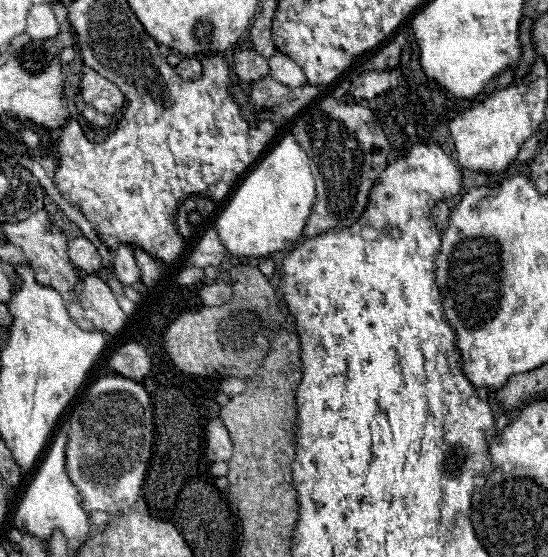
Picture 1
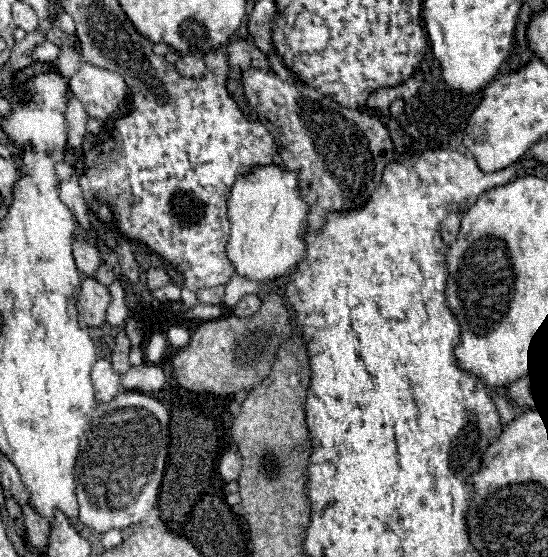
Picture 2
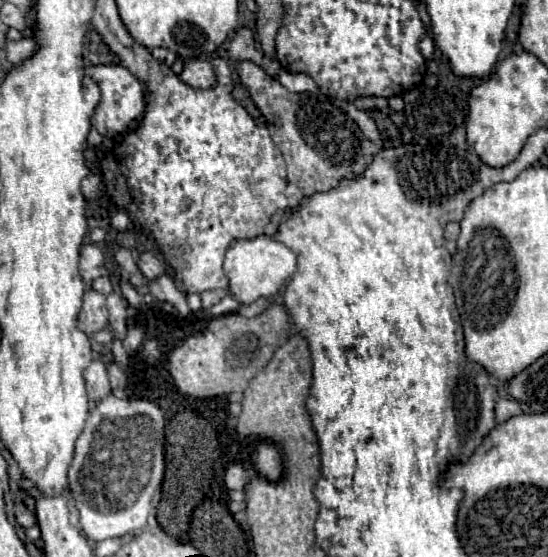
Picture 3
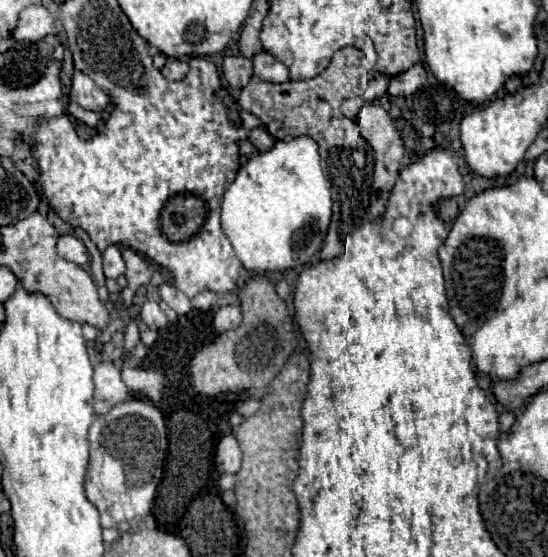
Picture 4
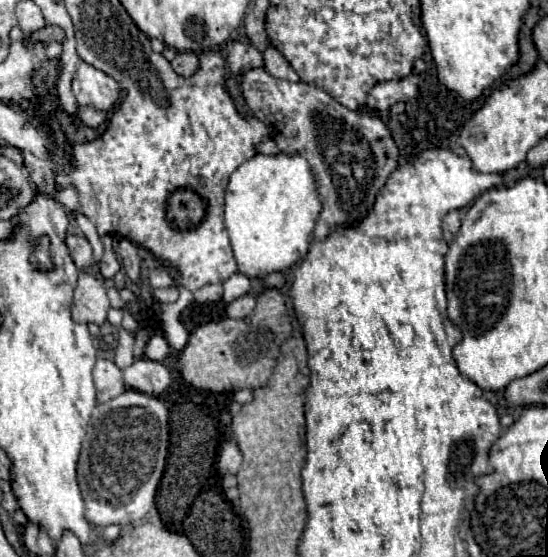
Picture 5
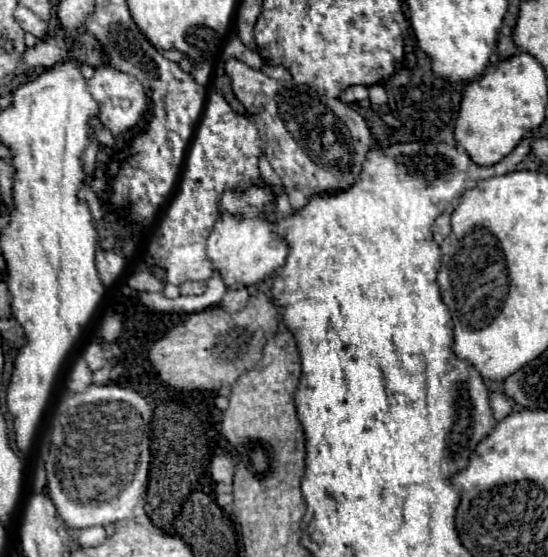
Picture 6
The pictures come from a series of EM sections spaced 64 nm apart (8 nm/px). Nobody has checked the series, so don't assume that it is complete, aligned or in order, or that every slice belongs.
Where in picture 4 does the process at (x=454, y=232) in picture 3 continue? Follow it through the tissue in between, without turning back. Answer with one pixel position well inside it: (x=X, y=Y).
(x=448, y=211)

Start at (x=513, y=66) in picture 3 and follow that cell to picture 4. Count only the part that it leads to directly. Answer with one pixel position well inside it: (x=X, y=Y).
(x=494, y=142)

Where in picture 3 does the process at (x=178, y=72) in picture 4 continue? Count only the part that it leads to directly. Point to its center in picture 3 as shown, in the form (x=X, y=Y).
(x=198, y=73)

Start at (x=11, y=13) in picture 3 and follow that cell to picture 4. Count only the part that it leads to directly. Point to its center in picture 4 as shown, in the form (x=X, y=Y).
(x=35, y=23)

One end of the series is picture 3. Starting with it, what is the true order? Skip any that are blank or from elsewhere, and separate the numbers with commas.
3, 6, 2, 5, 1, 4

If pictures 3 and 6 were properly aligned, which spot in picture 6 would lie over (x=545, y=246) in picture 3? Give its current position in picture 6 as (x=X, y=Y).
(x=537, y=243)

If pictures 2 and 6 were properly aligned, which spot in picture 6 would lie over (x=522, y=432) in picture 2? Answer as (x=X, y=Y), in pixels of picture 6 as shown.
(x=517, y=430)

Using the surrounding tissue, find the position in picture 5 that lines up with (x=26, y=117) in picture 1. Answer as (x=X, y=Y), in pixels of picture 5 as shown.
(x=17, y=110)

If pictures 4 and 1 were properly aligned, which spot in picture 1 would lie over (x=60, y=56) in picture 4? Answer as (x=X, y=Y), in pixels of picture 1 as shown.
(x=70, y=54)

